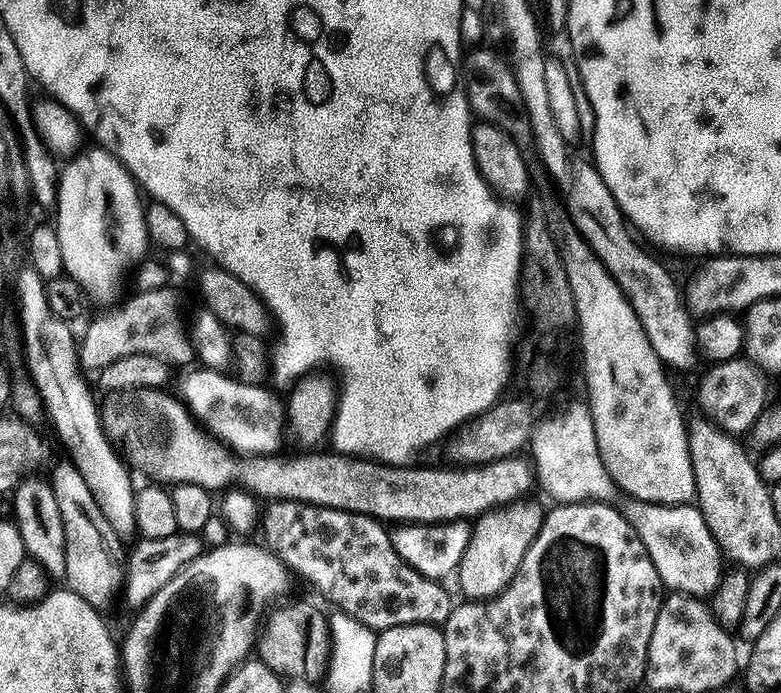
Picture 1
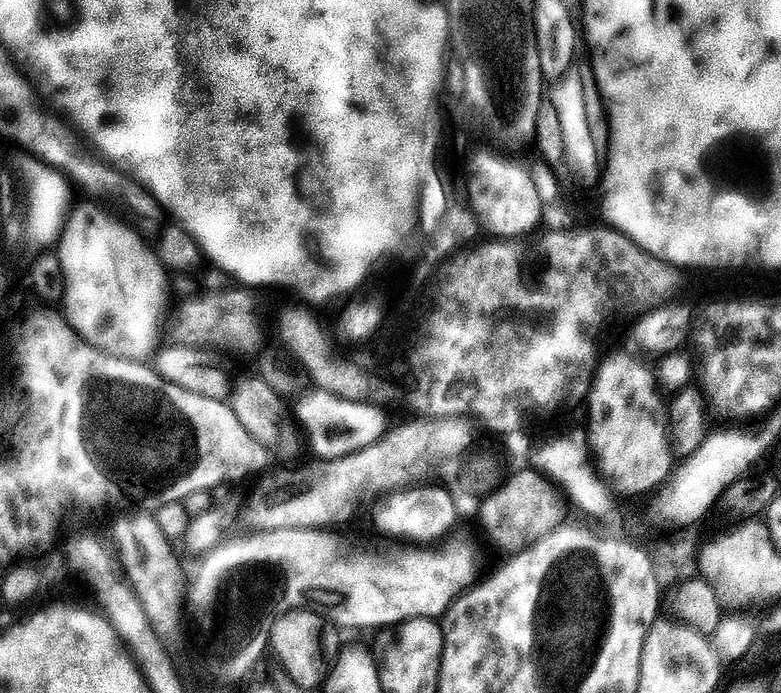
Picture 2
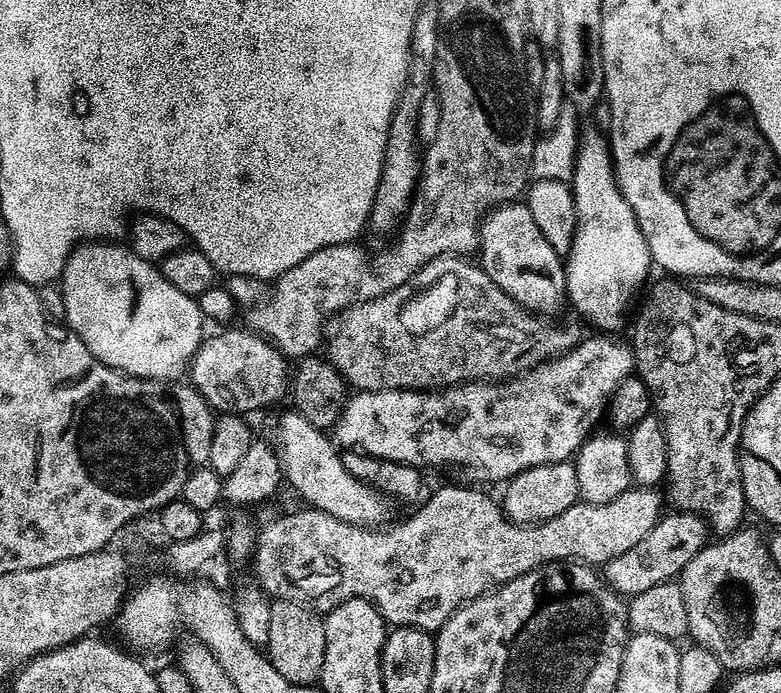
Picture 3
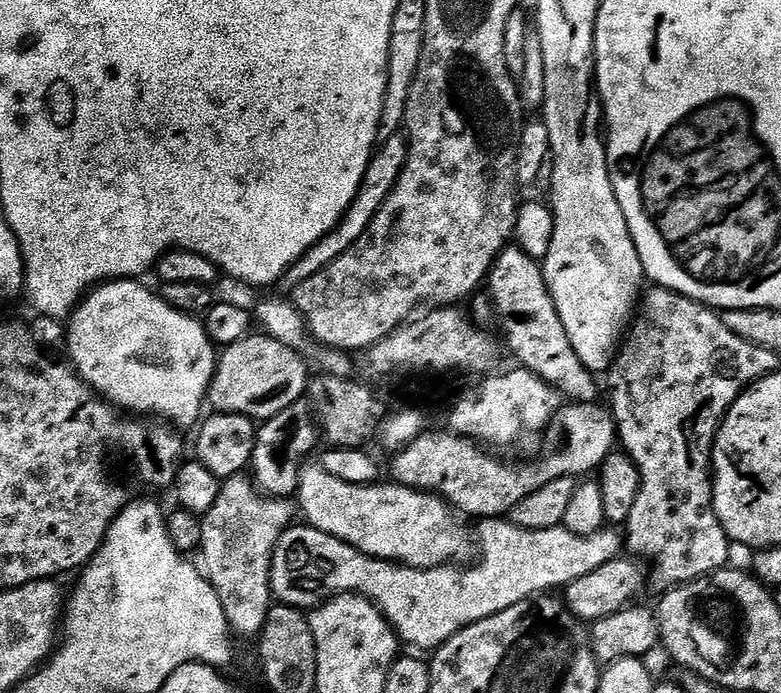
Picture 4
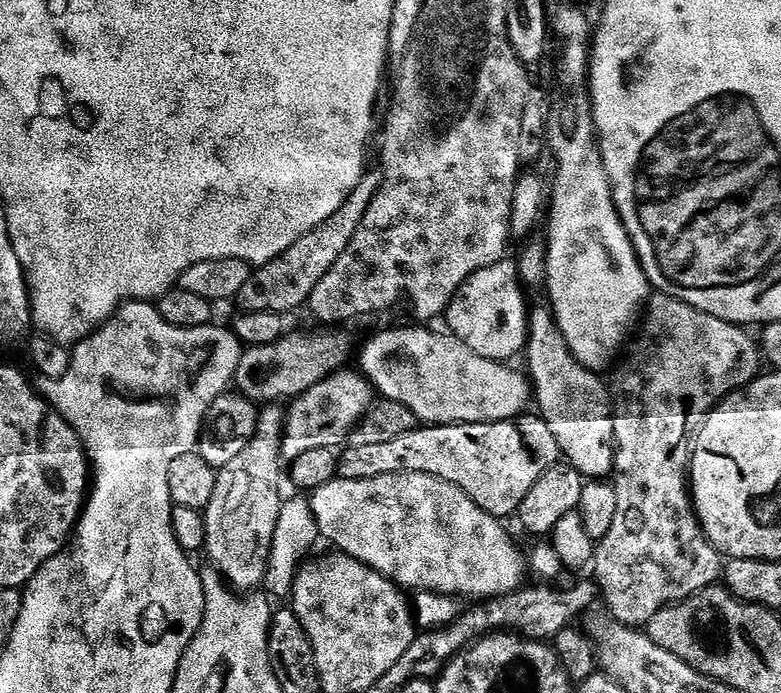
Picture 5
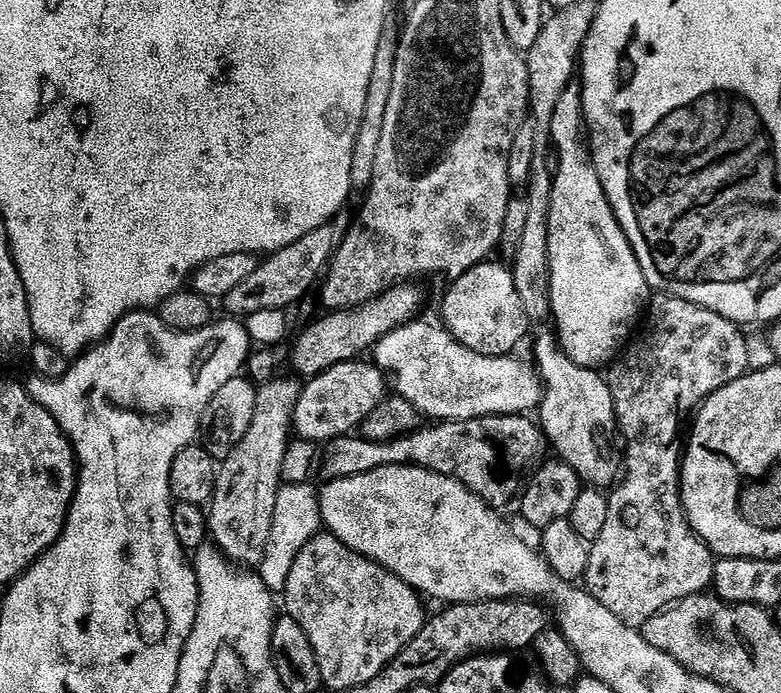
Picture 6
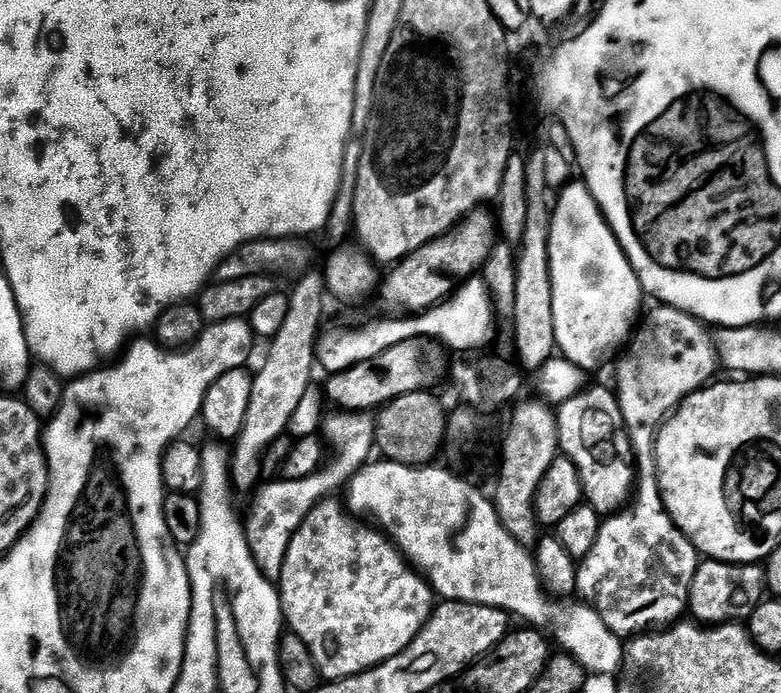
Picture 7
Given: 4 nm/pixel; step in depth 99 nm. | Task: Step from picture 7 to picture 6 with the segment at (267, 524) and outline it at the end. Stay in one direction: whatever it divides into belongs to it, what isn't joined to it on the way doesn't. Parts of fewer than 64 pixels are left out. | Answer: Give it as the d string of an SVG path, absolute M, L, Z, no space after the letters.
M311 483L290 484L281 487L274 502L274 526L270 526L270 542L266 542L266 554L258 565L260 581L274 594L283 593L286 578L290 578L290 569L294 567L294 558L302 554L302 546L310 542L322 528L320 519L320 498L317 489Z

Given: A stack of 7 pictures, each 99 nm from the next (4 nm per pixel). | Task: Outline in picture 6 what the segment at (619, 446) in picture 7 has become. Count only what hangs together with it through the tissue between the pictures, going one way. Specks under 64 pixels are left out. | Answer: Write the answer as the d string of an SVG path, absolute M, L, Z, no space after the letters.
M555 335L537 338L534 364L543 380L544 397L538 407L538 424L547 443L549 440L556 447L555 455L559 459L574 466L585 485L611 489L622 476L622 452L618 447L614 398L607 379L599 371L574 363Z

